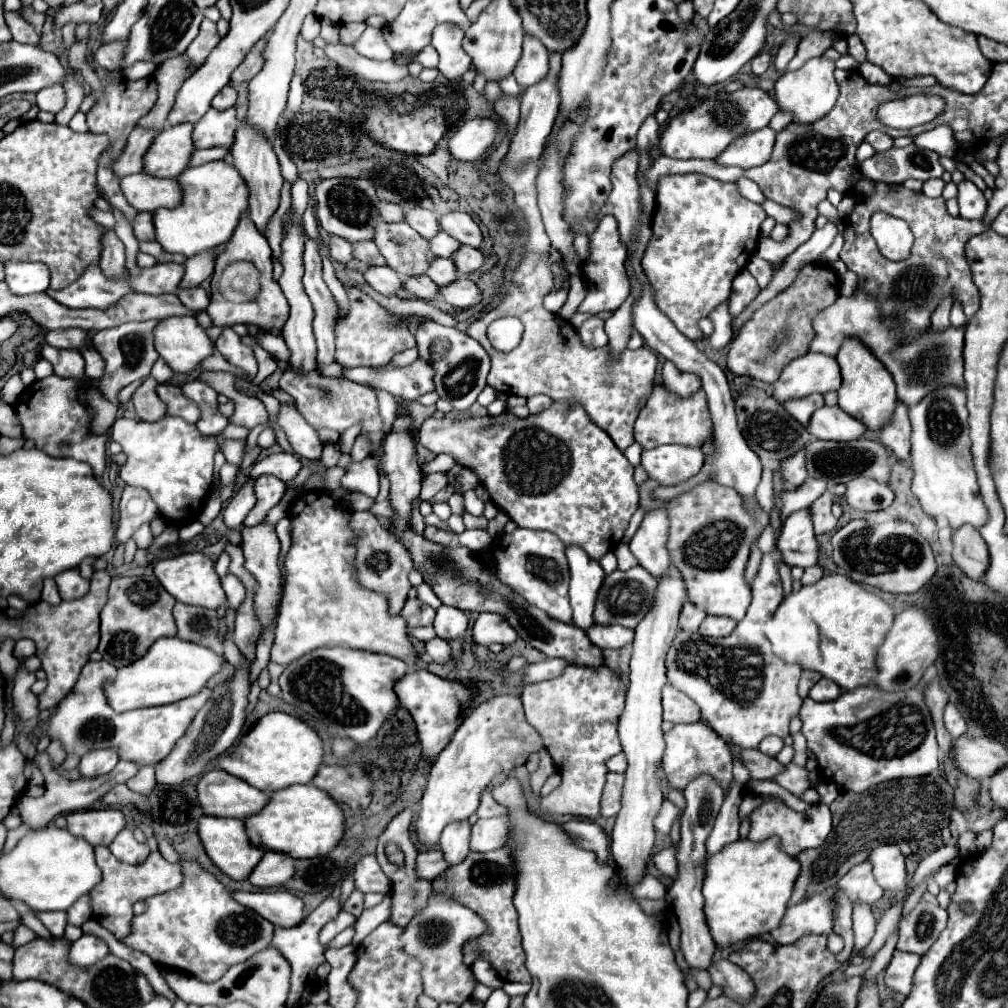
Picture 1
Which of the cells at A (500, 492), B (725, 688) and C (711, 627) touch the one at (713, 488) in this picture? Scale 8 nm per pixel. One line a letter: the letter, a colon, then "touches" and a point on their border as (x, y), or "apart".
A: touches (639, 496)
B: touches (749, 605)
C: touches (723, 616)

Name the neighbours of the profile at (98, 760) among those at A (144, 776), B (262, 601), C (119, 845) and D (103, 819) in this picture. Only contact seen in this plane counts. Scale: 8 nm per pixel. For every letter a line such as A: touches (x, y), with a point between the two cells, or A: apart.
A: apart
B: apart
C: apart
D: apart

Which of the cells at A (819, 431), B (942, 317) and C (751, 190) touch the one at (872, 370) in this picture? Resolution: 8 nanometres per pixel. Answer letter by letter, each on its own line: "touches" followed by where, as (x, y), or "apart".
A: touches (852, 416)
B: apart
C: apart

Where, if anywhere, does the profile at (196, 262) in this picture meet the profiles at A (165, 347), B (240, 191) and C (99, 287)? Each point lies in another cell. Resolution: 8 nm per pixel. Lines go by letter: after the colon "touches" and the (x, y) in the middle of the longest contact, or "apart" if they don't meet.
A: apart
B: touches (198, 254)
C: apart

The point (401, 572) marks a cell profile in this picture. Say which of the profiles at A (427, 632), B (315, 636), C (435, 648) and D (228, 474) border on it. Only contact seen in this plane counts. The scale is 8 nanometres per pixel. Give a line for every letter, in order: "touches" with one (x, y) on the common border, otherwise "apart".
A: apart
B: touches (355, 571)
C: apart
D: apart

